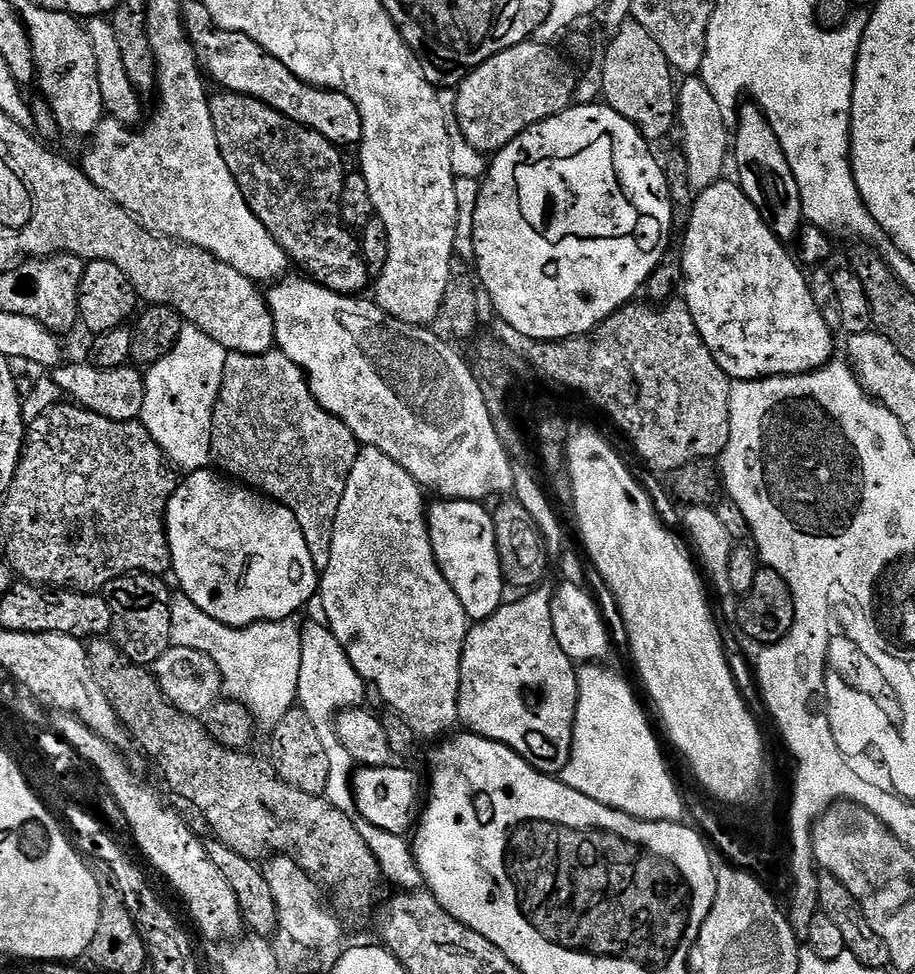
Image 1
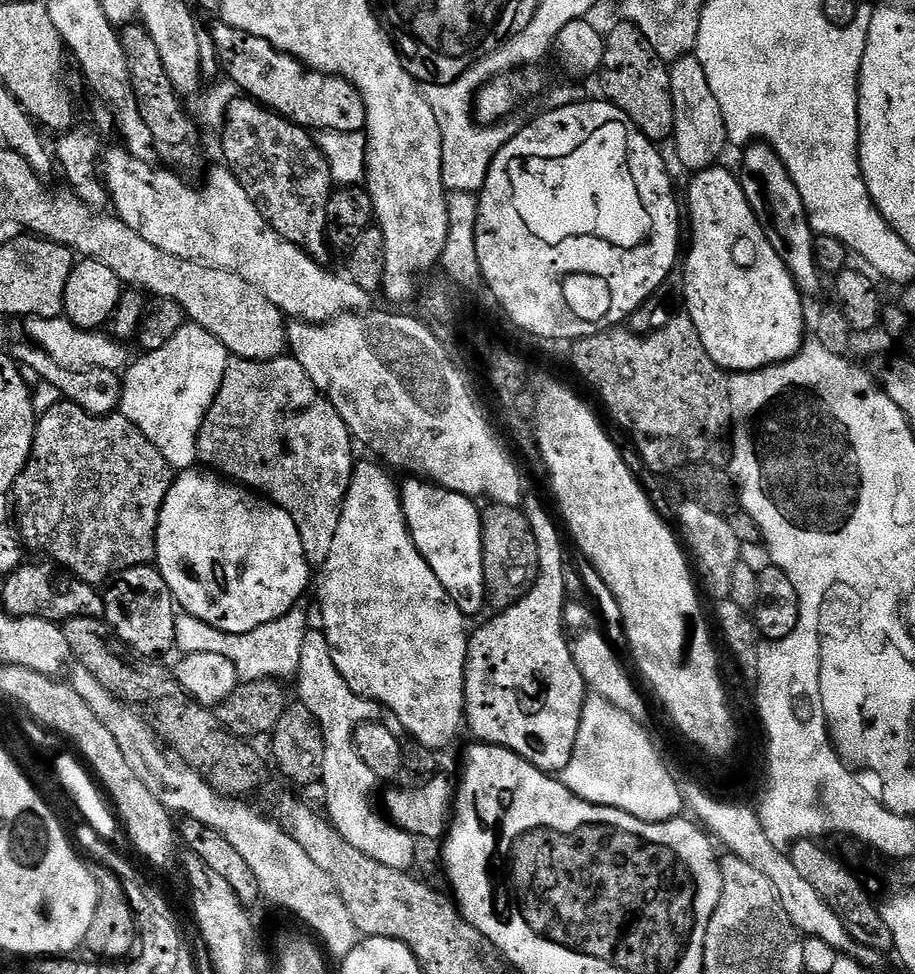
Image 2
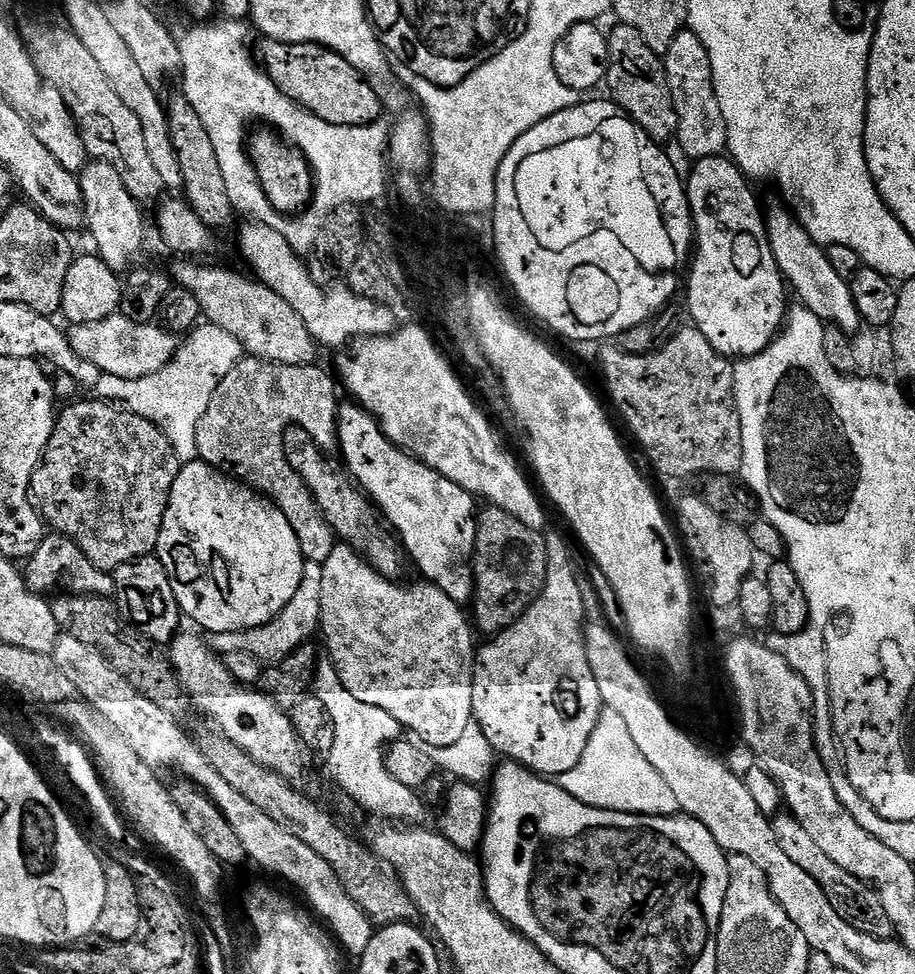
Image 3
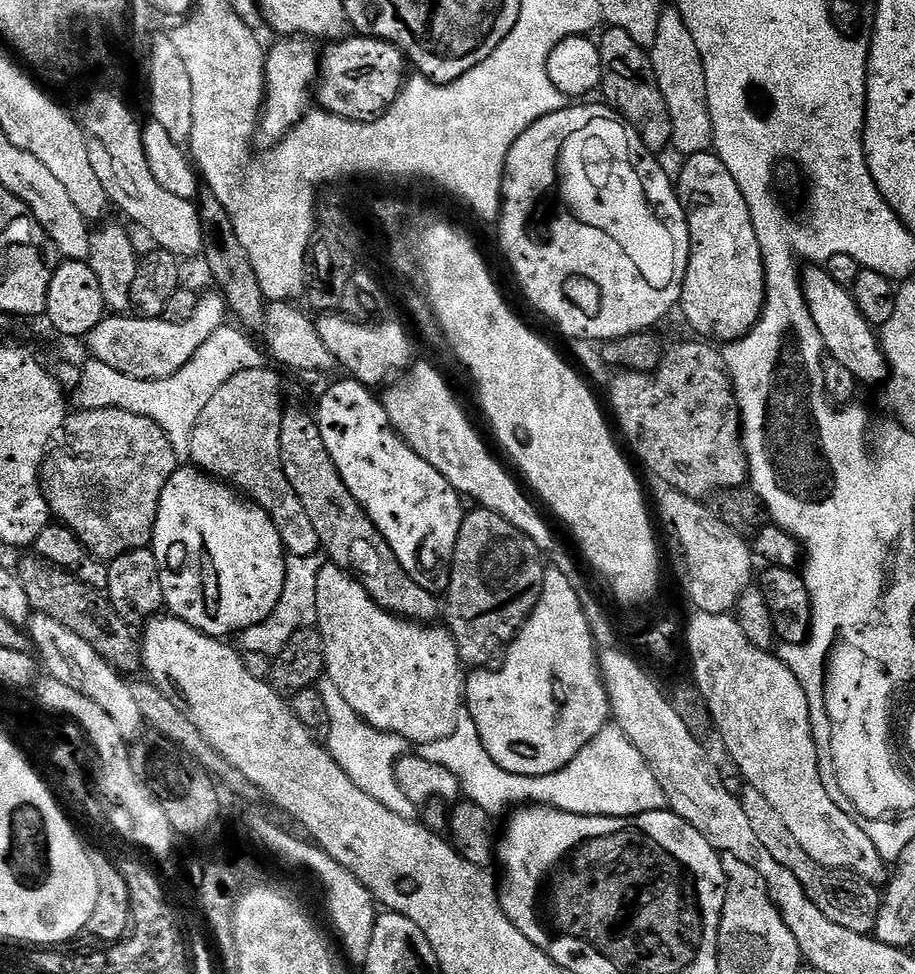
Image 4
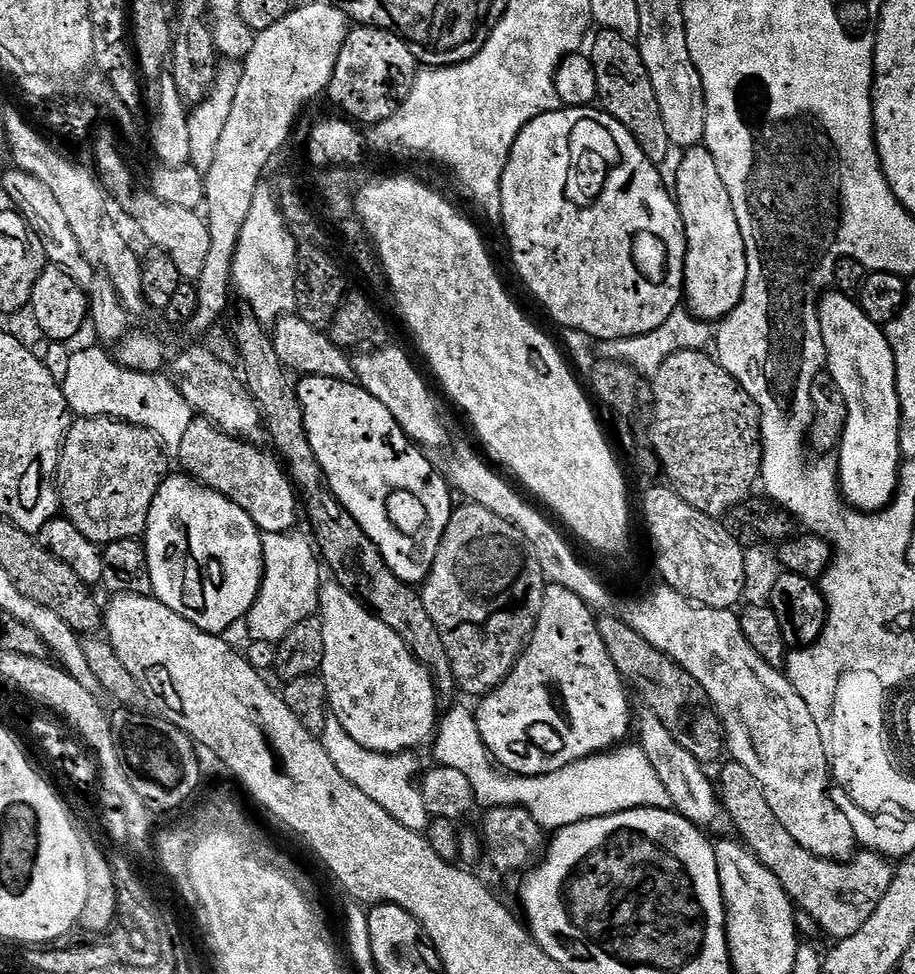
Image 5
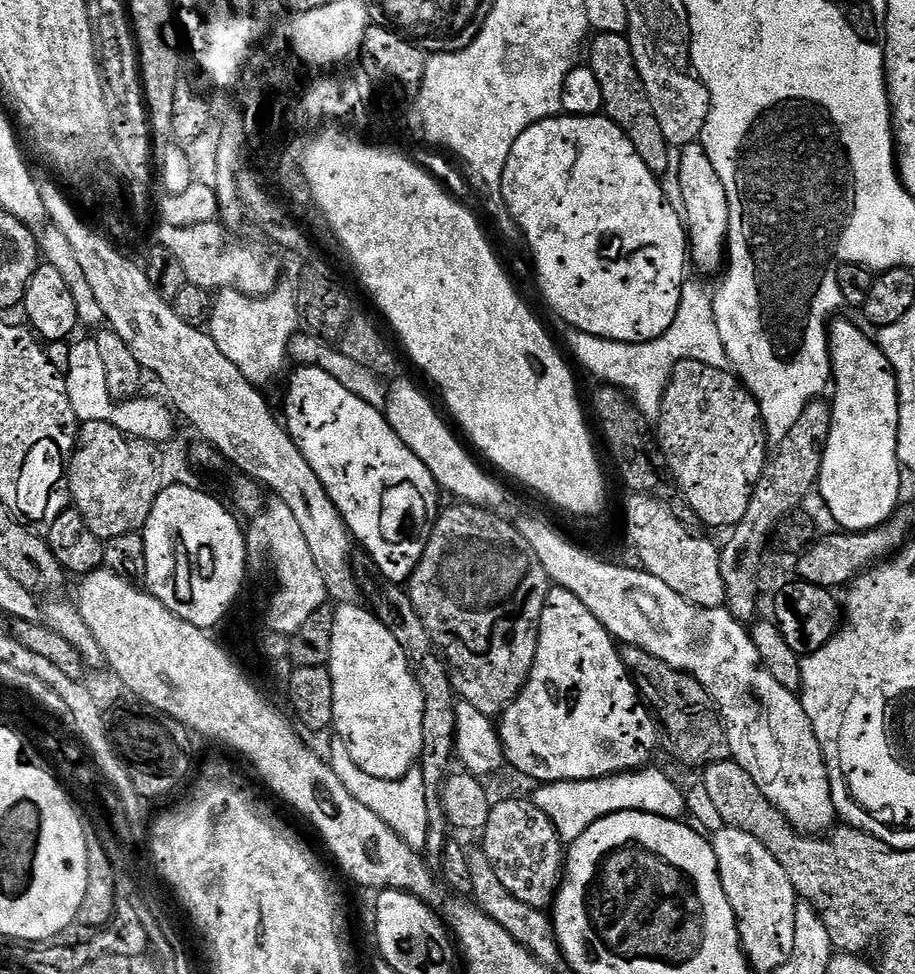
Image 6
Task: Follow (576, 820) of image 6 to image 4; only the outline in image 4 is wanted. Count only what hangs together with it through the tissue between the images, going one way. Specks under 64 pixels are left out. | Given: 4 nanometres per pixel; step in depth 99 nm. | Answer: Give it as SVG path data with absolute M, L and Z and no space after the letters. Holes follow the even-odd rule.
M462 710L458 722L454 722L454 730L450 730L446 738L438 738L438 742L419 745L418 754L427 762L450 770L461 784L466 800L481 807L492 818L517 806L557 808L579 816L641 816L643 812L659 812L665 807L664 791L658 778L654 778L638 746L626 738L617 724L609 723L585 748L588 752L583 749L556 773L541 776L507 773L486 752L471 714Z

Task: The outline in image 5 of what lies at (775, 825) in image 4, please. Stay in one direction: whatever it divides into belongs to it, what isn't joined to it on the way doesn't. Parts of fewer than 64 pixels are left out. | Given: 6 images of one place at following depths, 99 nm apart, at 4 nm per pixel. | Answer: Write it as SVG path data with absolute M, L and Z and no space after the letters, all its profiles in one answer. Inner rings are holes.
M729 761L720 780L718 776L718 792L724 811L736 826L741 841L782 882L793 903L816 923L817 929L824 930L839 942L856 934L874 910L878 910L878 903L882 902L886 890L890 890L894 871L893 865L880 853L860 850L849 861L828 860L810 854L810 850L798 845L775 817L758 780L736 761Z

